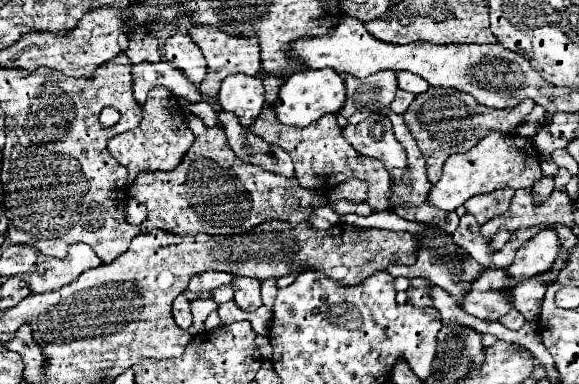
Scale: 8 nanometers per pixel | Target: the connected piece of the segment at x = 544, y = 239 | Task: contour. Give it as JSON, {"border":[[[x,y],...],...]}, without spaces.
{"border":[[[545,230],[539,232],[537,236],[533,236],[529,242],[525,242],[517,254],[513,264],[505,270],[507,276],[515,278],[515,280],[527,280],[535,274],[543,274],[551,268],[553,260],[557,258],[559,252],[559,238],[553,230]]]}

